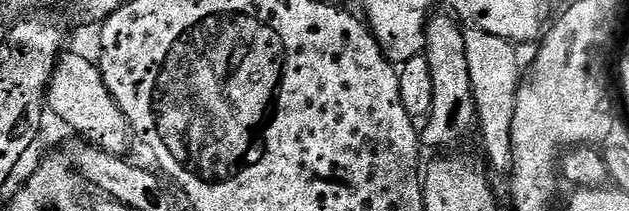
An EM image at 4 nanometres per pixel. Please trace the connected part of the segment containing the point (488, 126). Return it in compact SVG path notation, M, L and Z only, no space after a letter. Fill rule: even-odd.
M477 26L465 29L468 70L474 87L474 101L478 107L480 136L486 146L486 156L498 172L509 173L512 162L512 114L516 114L516 94L524 79L524 72L518 69L518 52L511 41L496 38L496 34L484 34Z

